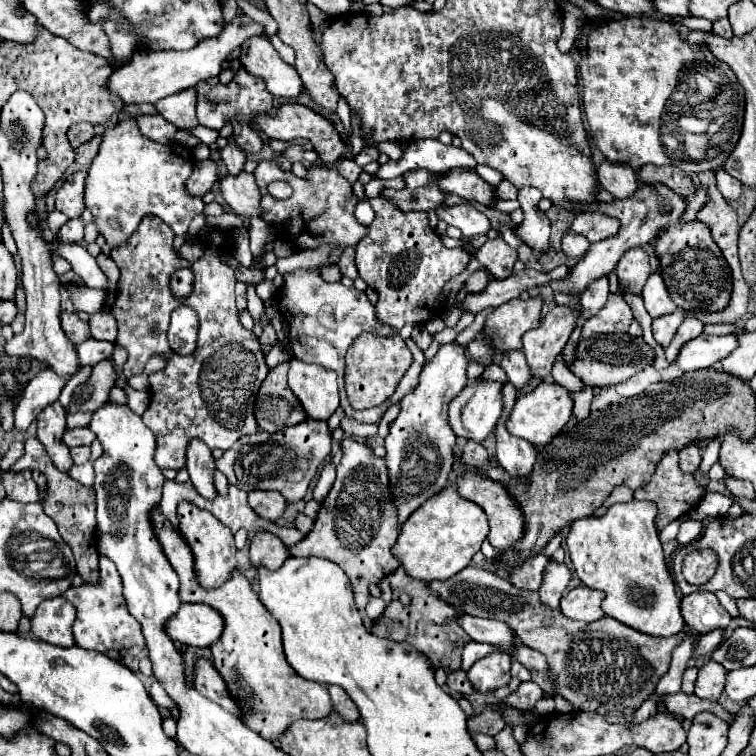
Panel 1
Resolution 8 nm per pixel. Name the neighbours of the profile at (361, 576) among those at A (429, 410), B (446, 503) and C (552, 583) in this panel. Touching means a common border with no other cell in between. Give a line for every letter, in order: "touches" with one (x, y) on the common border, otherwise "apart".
A: touches (390, 493)
B: touches (392, 549)
C: apart

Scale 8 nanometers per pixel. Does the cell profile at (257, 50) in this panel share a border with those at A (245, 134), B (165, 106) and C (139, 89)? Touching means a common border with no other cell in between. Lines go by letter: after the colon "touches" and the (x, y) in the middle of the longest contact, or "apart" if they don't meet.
A: touches (258, 76)
B: apart
C: touches (250, 38)

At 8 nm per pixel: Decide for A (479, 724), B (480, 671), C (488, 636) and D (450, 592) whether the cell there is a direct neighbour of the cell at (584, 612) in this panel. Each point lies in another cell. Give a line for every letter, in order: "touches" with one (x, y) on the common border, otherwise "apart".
A: apart
B: apart
C: apart
D: touches (579, 620)

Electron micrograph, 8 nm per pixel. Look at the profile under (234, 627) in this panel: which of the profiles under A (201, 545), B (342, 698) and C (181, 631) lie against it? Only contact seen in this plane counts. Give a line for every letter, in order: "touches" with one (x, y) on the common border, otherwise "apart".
A: touches (193, 567)
B: touches (330, 699)
C: touches (215, 611)

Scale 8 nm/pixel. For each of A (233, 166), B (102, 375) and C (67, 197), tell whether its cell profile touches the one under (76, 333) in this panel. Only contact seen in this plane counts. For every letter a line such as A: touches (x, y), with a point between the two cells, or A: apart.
A: apart
B: apart
C: apart

